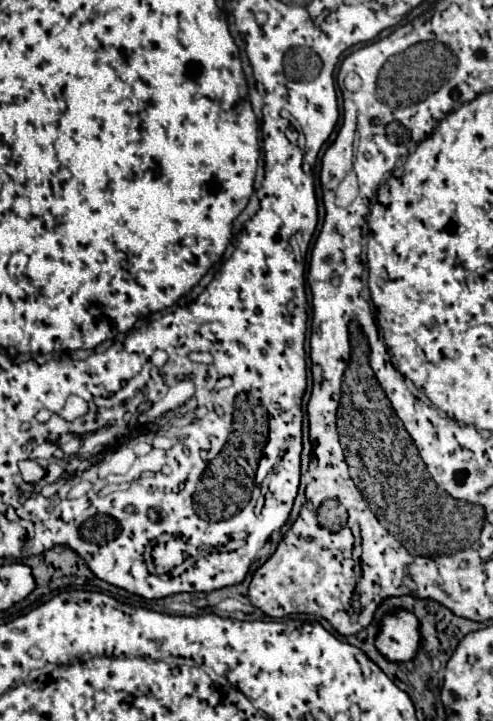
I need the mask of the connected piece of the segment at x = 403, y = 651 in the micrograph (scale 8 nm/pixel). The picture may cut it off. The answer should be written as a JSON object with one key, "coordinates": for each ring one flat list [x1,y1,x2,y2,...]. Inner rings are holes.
{"coordinates":[[395,610,383,618,375,644,387,660,407,662,415,656,419,640,421,636,417,618,411,612]]}

